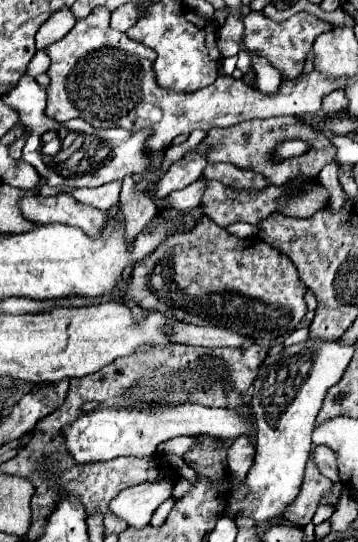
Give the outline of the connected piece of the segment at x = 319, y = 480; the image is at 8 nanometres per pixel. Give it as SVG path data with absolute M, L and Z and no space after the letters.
M310 454L308 462L306 462L306 470L304 470L304 480L300 486L298 496L292 500L292 504L288 504L288 508L284 510L282 518L294 526L306 526L316 508L320 506L320 500L332 492L334 482L328 480L326 476L320 474L318 466L314 464L314 454Z

